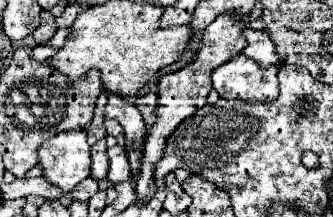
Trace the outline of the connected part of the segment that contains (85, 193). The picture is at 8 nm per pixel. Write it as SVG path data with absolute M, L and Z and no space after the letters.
M87 177L85 181L81 181L79 185L77 185L77 189L73 191L73 199L77 199L77 201L89 201L93 195L97 193L97 181L93 179L93 177Z

